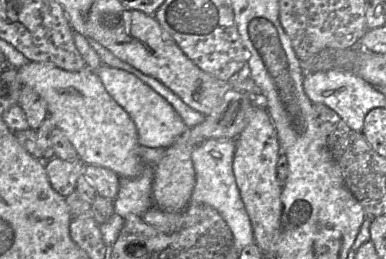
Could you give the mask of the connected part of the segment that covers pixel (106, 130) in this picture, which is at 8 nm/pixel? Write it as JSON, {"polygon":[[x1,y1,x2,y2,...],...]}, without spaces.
{"polygon":[[31,61,17,68,17,74,23,86,33,88,45,99,48,116,68,137,85,164,108,168,121,178,134,178,142,172,136,125,107,92,96,71,89,68,68,71,51,63]]}

